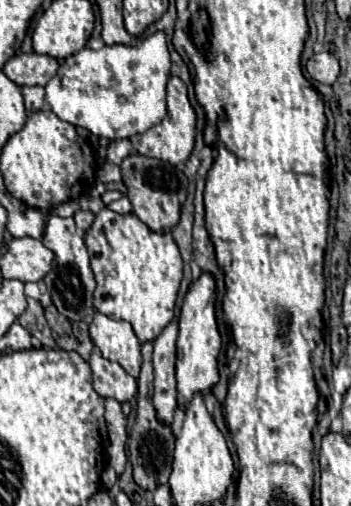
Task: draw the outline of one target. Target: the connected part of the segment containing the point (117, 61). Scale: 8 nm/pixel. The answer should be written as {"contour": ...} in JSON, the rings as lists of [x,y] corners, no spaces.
{"contour":[[[162,31],[142,37],[138,45],[104,45],[102,49],[84,47],[82,51],[70,55],[60,65],[58,73],[48,81],[46,103],[50,109],[66,123],[88,129],[96,137],[122,139],[144,133],[152,125],[160,123],[166,115],[166,81],[170,77],[168,45]]]}

